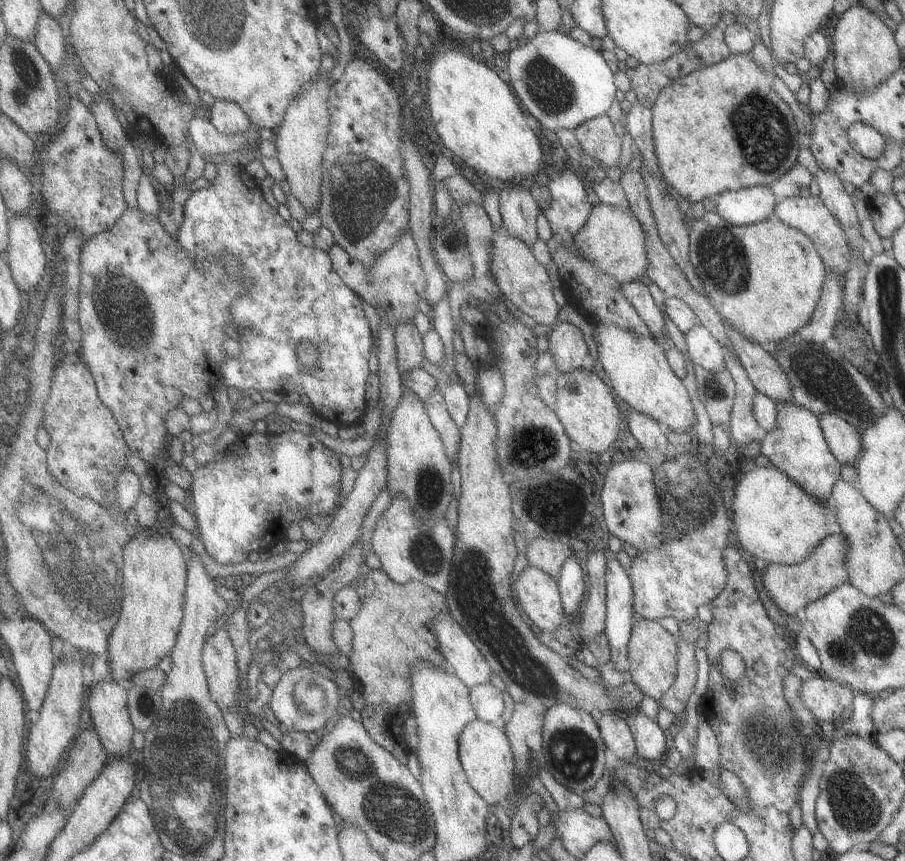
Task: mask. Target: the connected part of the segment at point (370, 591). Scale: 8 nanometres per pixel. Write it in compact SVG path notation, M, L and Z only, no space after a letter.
M383 568L371 570L367 577L354 582L355 589L363 598L363 609L350 621L354 630L351 666L348 669L356 678L359 688L366 696L367 706L363 710L363 722L371 731L372 738L380 746L392 751L402 763L412 758L413 749L404 738L404 724L416 714L415 691L413 690L413 672L420 661L430 661L436 667L446 668L447 658L439 641L435 625L437 615L449 610L448 596L422 581L410 581L406 584L396 582Z

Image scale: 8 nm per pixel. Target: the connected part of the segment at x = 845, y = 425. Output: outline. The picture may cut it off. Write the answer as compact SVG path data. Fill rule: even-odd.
M822 413L819 418L826 444L841 465L852 465L862 452L861 434L853 424L837 414Z

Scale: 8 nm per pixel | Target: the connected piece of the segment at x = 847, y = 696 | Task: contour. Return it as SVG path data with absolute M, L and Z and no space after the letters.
M821 675L803 680L799 693L808 710L818 721L824 722L845 718L843 712L853 703L854 697L850 686Z

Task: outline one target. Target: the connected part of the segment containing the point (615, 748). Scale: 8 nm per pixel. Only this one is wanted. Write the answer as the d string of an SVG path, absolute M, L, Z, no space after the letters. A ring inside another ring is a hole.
M614 711L603 713L599 731L605 748L614 753L622 762L629 762L635 754L635 740L624 715Z

